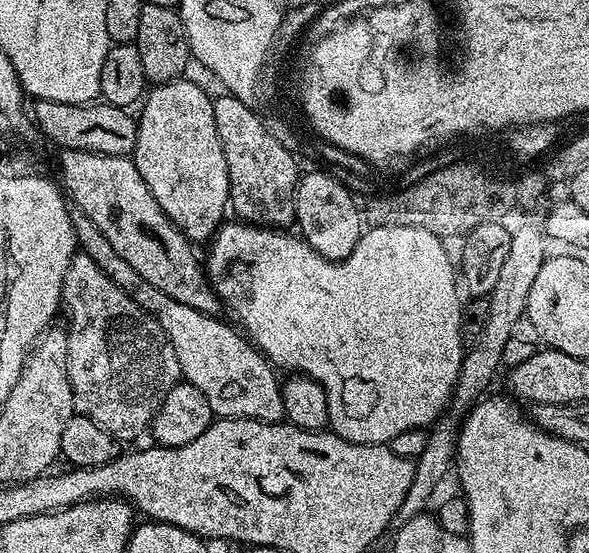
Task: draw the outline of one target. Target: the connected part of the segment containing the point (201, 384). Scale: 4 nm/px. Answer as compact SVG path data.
M74 209L71 217L73 234L77 238L80 253L91 256L91 260L95 260L95 264L99 264L99 268L103 268L103 272L107 272L107 276L111 276L111 280L115 280L115 284L119 284L119 288L123 288L123 292L131 295L135 304L139 304L139 308L146 310L157 321L159 328L163 328L171 348L175 348L182 379L199 388L199 392L203 392L207 404L217 418L250 418L264 422L279 422L285 418L278 371L240 329L232 330L227 323L220 322L220 317L204 314L195 308L187 308L187 304L179 304L179 300L171 300L167 292L159 292L155 284L147 284L147 280L143 280L143 276L139 276L139 272L135 272L135 268L131 268L131 264L127 264L127 260L123 260L123 256L119 256L115 248L111 248L111 240L107 240L107 236L99 232L99 224L95 224L95 220L88 218L79 209Z

